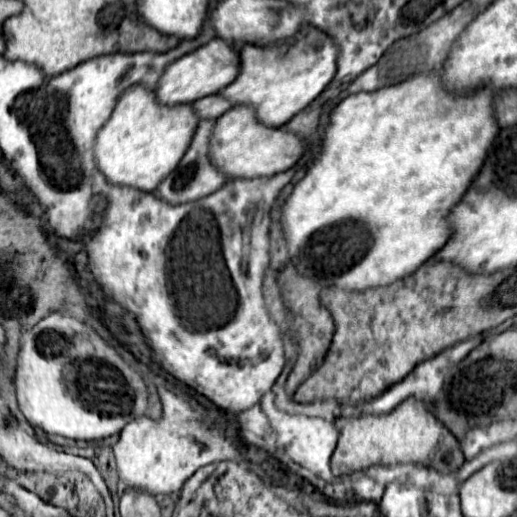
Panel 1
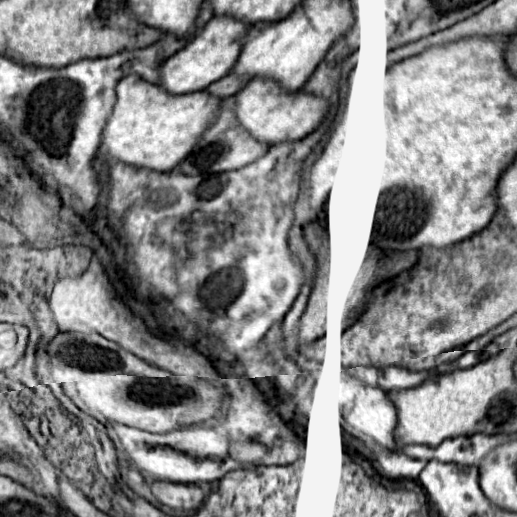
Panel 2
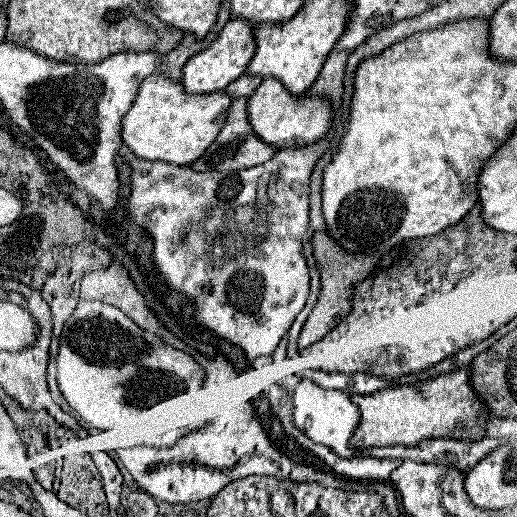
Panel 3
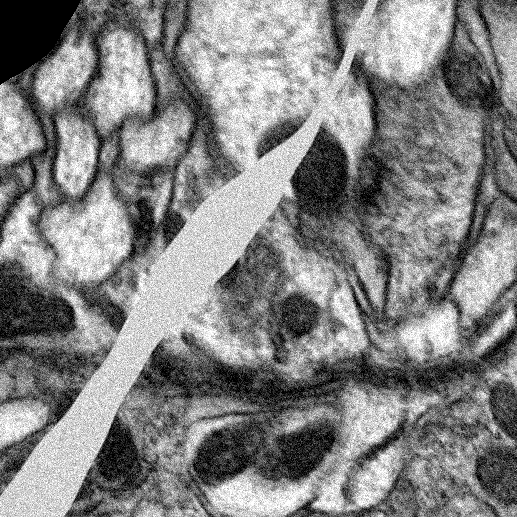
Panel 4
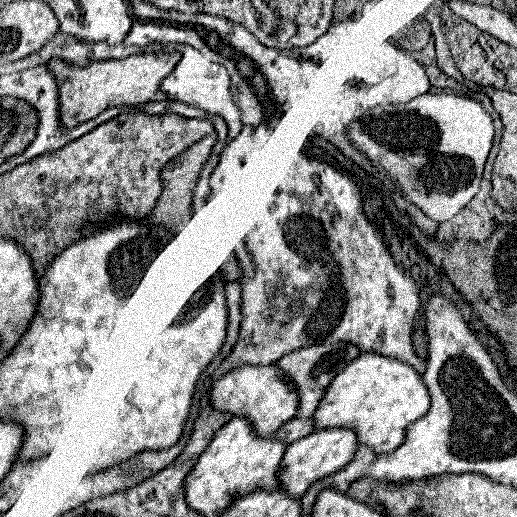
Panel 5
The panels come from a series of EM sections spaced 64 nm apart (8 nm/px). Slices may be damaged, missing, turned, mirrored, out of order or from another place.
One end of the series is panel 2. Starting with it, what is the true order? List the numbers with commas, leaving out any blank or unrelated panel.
2, 3, 4, 5, 1

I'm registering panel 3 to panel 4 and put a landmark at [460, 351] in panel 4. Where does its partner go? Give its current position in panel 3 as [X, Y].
[324, 457]

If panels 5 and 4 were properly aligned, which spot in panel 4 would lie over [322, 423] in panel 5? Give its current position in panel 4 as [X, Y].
[97, 185]

